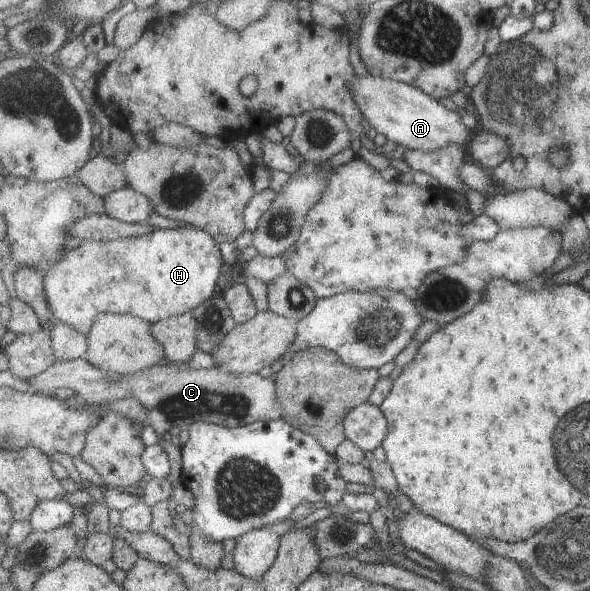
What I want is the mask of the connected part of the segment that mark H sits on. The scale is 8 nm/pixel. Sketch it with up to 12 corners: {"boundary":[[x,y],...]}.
{"boundary":[[193,225],[85,241],[47,271],[57,320],[159,323],[220,294],[224,246]]}

